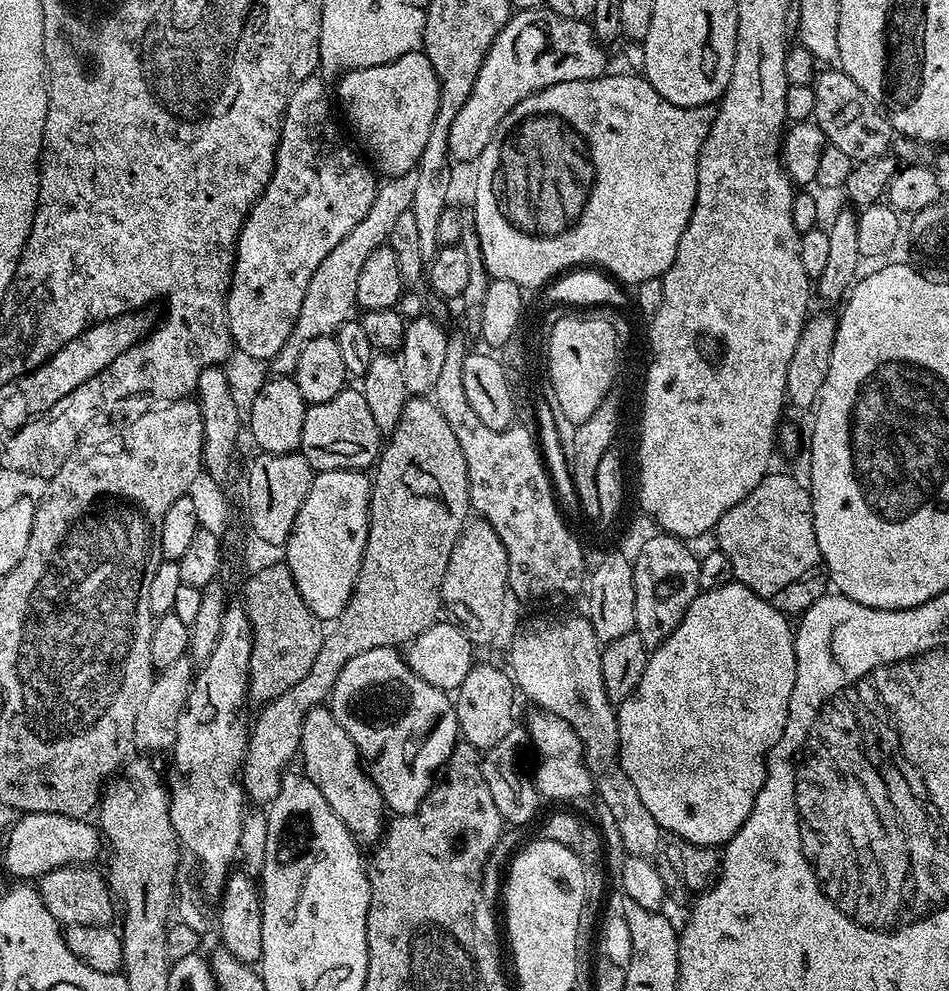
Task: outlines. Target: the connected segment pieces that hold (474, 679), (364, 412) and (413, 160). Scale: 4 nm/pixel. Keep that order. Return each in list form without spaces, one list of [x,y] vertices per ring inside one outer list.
[[[473,663],[472,669],[462,678],[462,686],[454,693],[456,721],[460,727],[463,743],[487,750],[496,748],[514,727],[512,707],[516,704],[517,689],[511,675],[496,664]]]
[[[345,386],[341,392],[334,394],[330,402],[318,402],[309,404],[304,409],[304,421],[302,422],[302,438],[298,449],[301,456],[310,462],[310,466],[316,472],[333,472],[334,470],[368,470],[380,459],[382,447],[382,434],[375,424],[370,410],[366,407],[366,398],[359,387]]]
[[[417,50],[382,66],[369,68],[353,68],[339,77],[340,85],[334,88],[334,96],[340,99],[342,107],[348,111],[348,120],[356,131],[358,139],[364,143],[363,151],[376,159],[375,167],[385,173],[385,177],[406,174],[416,167],[422,158],[422,150],[426,150],[426,138],[430,138],[430,130],[434,126],[434,118],[440,105],[440,83],[438,74],[434,74],[434,66],[430,66],[430,58],[424,51]]]

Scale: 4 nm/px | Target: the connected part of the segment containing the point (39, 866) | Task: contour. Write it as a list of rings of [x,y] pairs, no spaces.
[[[26,812],[13,819],[7,836],[3,837],[4,868],[17,881],[32,882],[55,868],[88,866],[102,852],[102,833],[95,823],[74,816],[49,812]]]

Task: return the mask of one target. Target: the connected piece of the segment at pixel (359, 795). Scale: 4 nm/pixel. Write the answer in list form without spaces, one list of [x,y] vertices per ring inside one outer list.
[[[317,706],[309,709],[302,722],[298,756],[301,761],[304,759],[303,775],[308,776],[310,782],[314,782],[314,786],[318,786],[318,790],[322,790],[322,798],[326,798],[326,802],[330,802],[330,810],[334,810],[334,814],[338,814],[338,818],[342,818],[346,830],[350,830],[350,834],[356,839],[357,844],[361,846],[375,845],[384,835],[386,805],[378,786],[369,776],[368,770],[360,758],[360,751],[354,746],[350,734],[346,734],[346,730],[342,730],[338,718],[334,718],[331,707]]]

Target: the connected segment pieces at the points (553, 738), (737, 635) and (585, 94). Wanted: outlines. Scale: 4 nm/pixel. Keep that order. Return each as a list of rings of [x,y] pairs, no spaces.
[[[532,710],[526,721],[530,748],[536,751],[536,772],[534,768],[534,779],[536,790],[545,801],[548,800],[576,800],[579,796],[592,796],[593,784],[590,770],[584,764],[584,754],[580,745],[578,734],[571,728],[570,723],[558,718],[557,714],[552,714],[543,710]]]
[[[725,582],[708,591],[701,591],[700,595],[694,598],[694,602],[690,602],[690,606],[686,610],[686,614],[682,618],[682,622],[678,622],[678,630],[674,630],[674,634],[670,634],[670,638],[666,638],[666,642],[662,642],[657,648],[651,649],[648,661],[646,662],[646,670],[642,670],[642,678],[638,678],[638,686],[630,694],[630,698],[626,698],[616,708],[618,738],[619,744],[619,761],[622,770],[626,770],[626,775],[634,782],[638,795],[642,798],[643,805],[650,810],[650,814],[654,816],[654,821],[665,833],[673,832],[685,844],[697,844],[703,848],[716,848],[727,844],[730,838],[734,838],[734,834],[738,834],[738,830],[742,826],[742,822],[746,822],[746,818],[750,814],[750,810],[754,806],[754,798],[758,798],[758,790],[762,790],[764,779],[766,778],[766,770],[768,769],[768,752],[774,746],[774,742],[778,742],[778,738],[782,738],[782,730],[786,726],[786,718],[788,717],[788,707],[790,706],[790,694],[794,694],[794,674],[796,673],[796,642],[794,639],[794,628],[790,623],[789,617],[785,613],[779,612],[774,606],[770,606],[770,602],[766,602],[762,598],[758,598],[758,594],[754,594],[746,587],[745,584],[737,584],[735,582]]]
[[[605,74],[594,78],[593,80],[571,80],[570,82],[558,82],[554,86],[544,88],[540,92],[530,94],[530,98],[526,98],[522,102],[518,102],[518,106],[514,106],[506,114],[506,118],[502,118],[502,122],[494,130],[494,134],[490,138],[490,142],[486,142],[486,150],[482,150],[479,160],[475,161],[476,168],[476,209],[474,215],[476,218],[476,229],[478,230],[478,242],[482,246],[482,258],[486,262],[486,270],[489,277],[494,280],[505,280],[506,282],[514,282],[519,284],[525,290],[531,288],[543,289],[549,282],[555,281],[561,274],[575,269],[577,266],[595,266],[597,269],[603,270],[605,273],[611,274],[621,285],[639,286],[647,280],[659,280],[664,273],[668,271],[668,267],[674,262],[674,254],[678,254],[678,242],[682,238],[682,234],[686,230],[686,226],[690,222],[690,214],[694,210],[694,202],[696,201],[696,187],[698,186],[698,158],[702,150],[702,142],[706,138],[706,134],[712,125],[712,119],[716,116],[716,108],[705,106],[702,108],[683,108],[674,102],[670,102],[666,98],[662,98],[662,94],[658,94],[658,90],[654,90],[654,86],[650,86],[650,82],[644,79],[640,74],[628,74],[632,76],[611,76]]]

